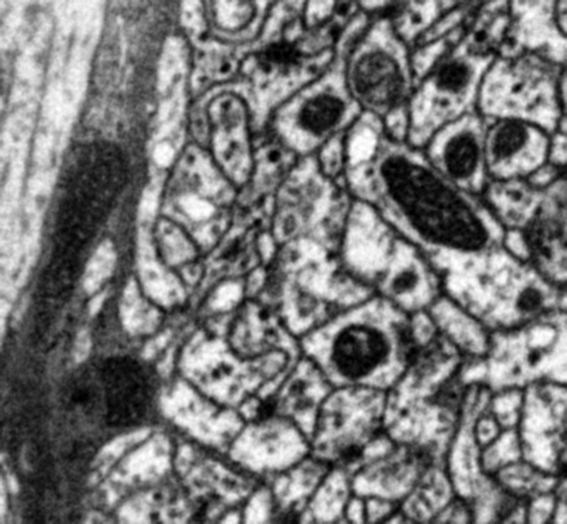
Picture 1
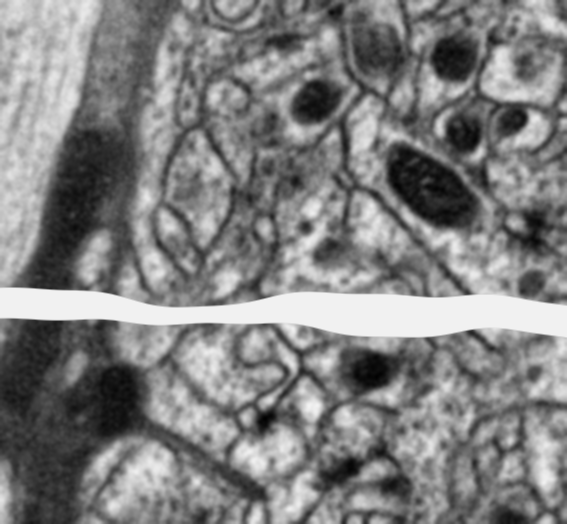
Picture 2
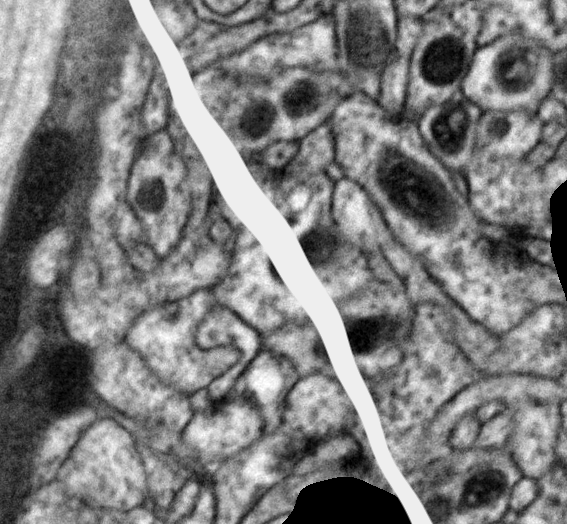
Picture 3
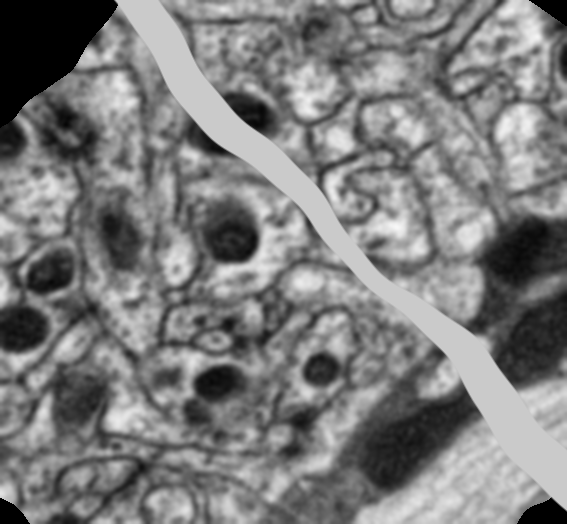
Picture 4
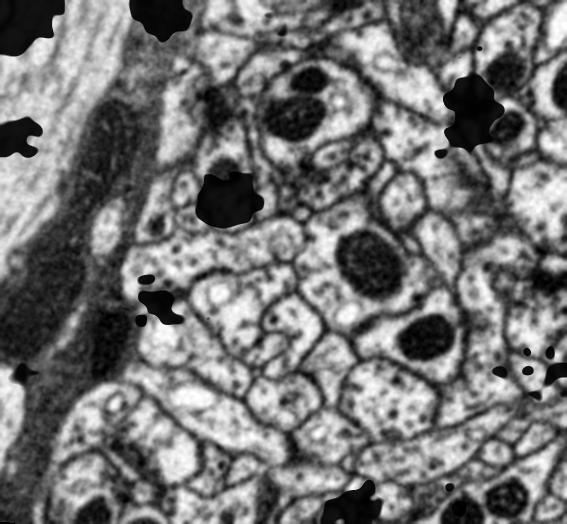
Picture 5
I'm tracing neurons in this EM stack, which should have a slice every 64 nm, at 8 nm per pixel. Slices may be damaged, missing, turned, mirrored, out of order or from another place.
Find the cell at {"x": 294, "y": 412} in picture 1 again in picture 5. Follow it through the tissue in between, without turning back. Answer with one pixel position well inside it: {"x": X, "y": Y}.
{"x": 329, "y": 361}

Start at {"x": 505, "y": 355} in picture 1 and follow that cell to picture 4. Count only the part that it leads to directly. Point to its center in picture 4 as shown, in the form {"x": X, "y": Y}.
{"x": 101, "y": 42}

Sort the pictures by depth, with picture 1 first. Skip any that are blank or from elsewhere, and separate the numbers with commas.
1, 2, 3, 4, 5

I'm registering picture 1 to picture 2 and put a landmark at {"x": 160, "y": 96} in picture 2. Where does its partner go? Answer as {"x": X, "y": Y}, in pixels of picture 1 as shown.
{"x": 159, "y": 109}

